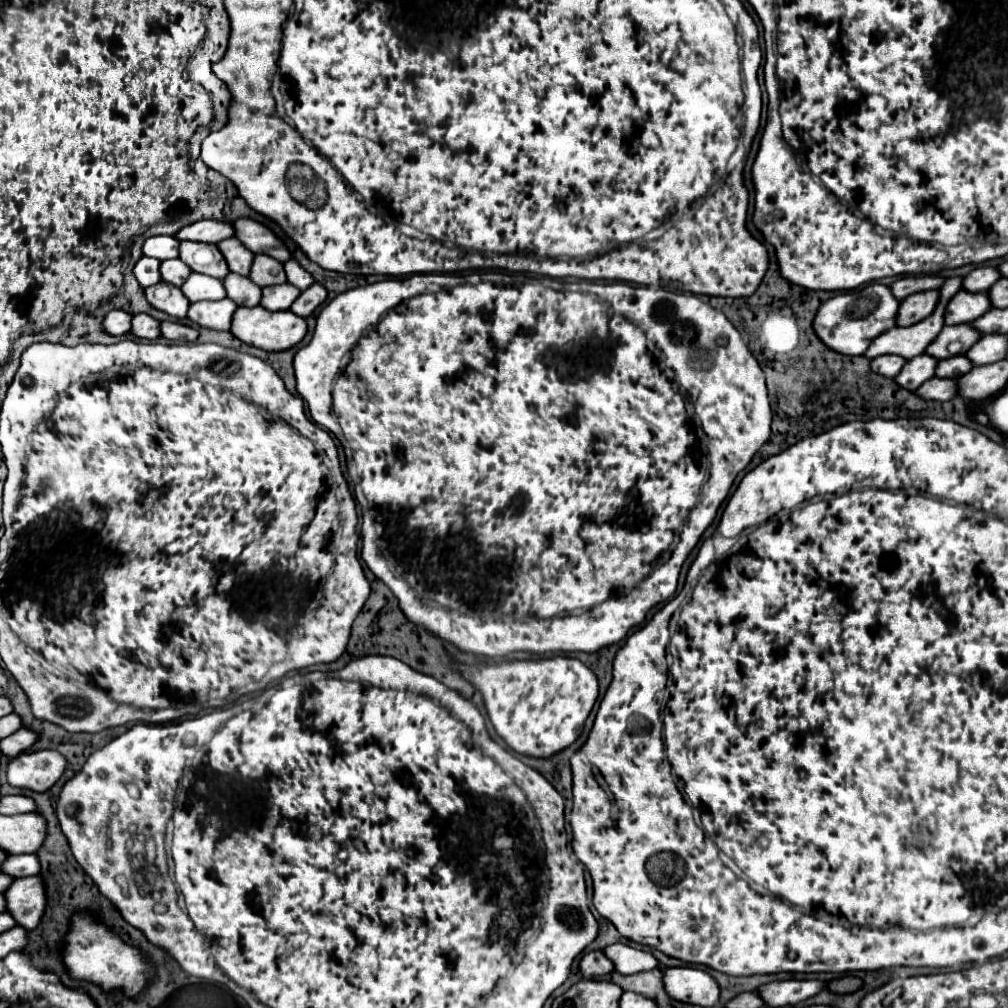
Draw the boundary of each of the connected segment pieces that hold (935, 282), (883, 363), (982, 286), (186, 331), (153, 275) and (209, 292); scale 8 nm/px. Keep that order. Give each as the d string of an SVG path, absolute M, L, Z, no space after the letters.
M923 275L923 277L901 277L895 283L891 283L891 293L897 301L903 301L905 297L909 297L911 293L919 293L919 291L929 291L929 289L939 289L939 285L943 283L941 277L933 277L933 275Z
M881 355L877 359L871 361L871 369L883 377L897 377L897 373L901 371L901 367L905 365L905 359L899 355Z
M977 267L969 275L963 277L961 289L967 291L967 293L985 293L999 279L1001 277L997 277L997 269L995 267Z
M163 321L161 323L161 337L171 339L171 341L197 341L199 333L183 323L175 323L175 321Z
M141 257L141 259L135 263L133 275L135 275L135 279L139 281L139 285L141 285L143 289L147 289L147 287L151 287L151 285L155 285L155 283L161 281L159 263L161 263L161 261L153 261L153 259L149 259L149 257Z
M191 273L187 281L181 285L183 295L189 299L189 303L197 301L217 301L225 297L225 287L219 279L205 277L201 273Z

